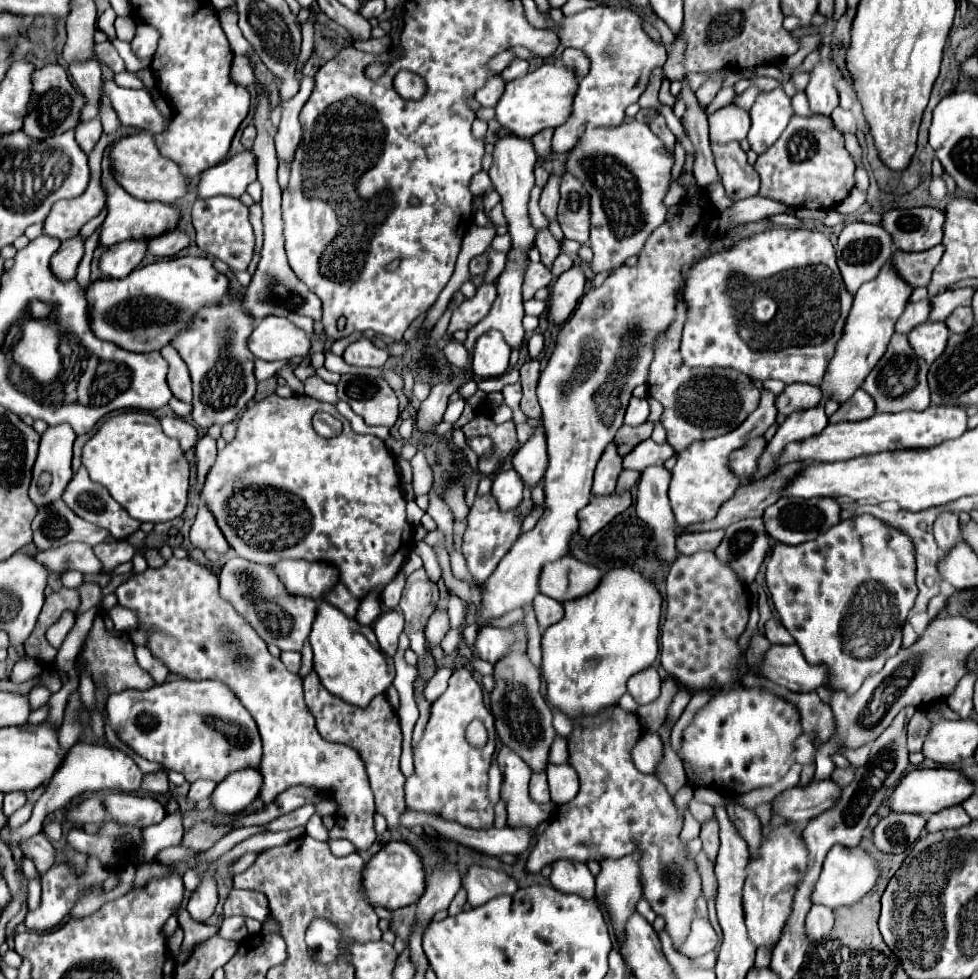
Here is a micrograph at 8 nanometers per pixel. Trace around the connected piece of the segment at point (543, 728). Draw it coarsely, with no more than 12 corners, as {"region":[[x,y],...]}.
{"region":[[525,649],[495,663],[499,739],[533,773],[557,733]]}

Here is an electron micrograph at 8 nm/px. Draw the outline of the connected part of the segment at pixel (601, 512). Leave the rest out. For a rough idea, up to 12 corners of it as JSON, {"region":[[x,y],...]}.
{"region":[[629,493],[591,497],[579,535],[591,539],[631,505]]}

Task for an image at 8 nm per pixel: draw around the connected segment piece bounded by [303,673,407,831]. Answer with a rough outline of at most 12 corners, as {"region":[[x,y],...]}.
{"region":[[315,673],[305,703],[325,741],[359,751],[375,809],[401,827],[401,727],[387,695],[355,707]]}

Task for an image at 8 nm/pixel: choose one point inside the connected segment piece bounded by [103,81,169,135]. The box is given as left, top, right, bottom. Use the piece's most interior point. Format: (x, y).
(135, 108)

